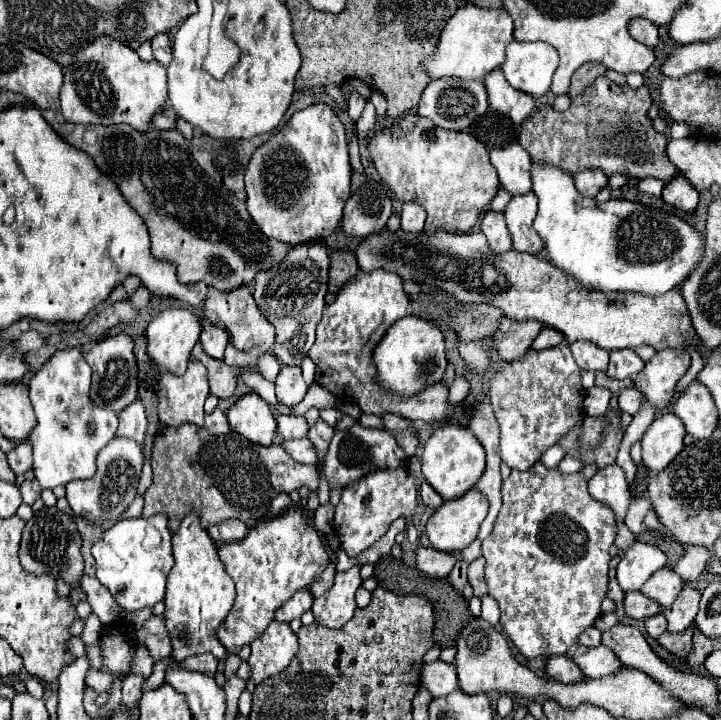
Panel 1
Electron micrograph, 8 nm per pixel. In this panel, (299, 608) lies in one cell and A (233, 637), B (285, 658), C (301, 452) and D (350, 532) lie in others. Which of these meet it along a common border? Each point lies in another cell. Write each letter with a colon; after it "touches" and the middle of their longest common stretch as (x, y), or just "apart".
A: touches (288, 599)
B: touches (281, 621)
C: apart
D: apart

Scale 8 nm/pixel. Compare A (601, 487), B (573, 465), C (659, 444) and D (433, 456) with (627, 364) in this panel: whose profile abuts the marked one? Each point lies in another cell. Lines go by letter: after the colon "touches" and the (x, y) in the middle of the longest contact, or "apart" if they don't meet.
A: apart
B: apart
C: apart
D: apart

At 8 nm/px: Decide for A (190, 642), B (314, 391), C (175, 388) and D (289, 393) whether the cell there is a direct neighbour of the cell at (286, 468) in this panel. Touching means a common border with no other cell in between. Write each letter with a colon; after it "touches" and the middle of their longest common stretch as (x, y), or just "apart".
A: touches (198, 520)
B: apart
C: touches (189, 423)
D: apart

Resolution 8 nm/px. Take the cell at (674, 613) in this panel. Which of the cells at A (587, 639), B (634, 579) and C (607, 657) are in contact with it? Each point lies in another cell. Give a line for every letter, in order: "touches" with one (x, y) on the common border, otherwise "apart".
A: apart
B: apart
C: apart

